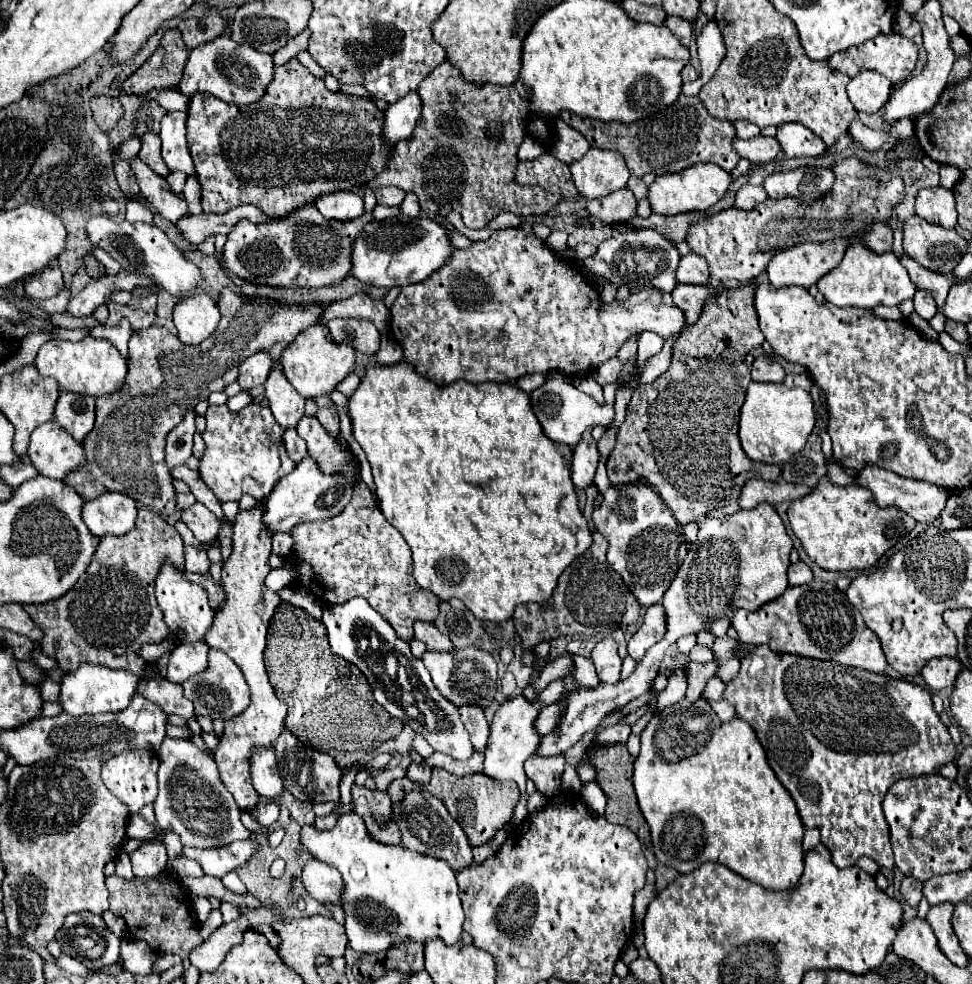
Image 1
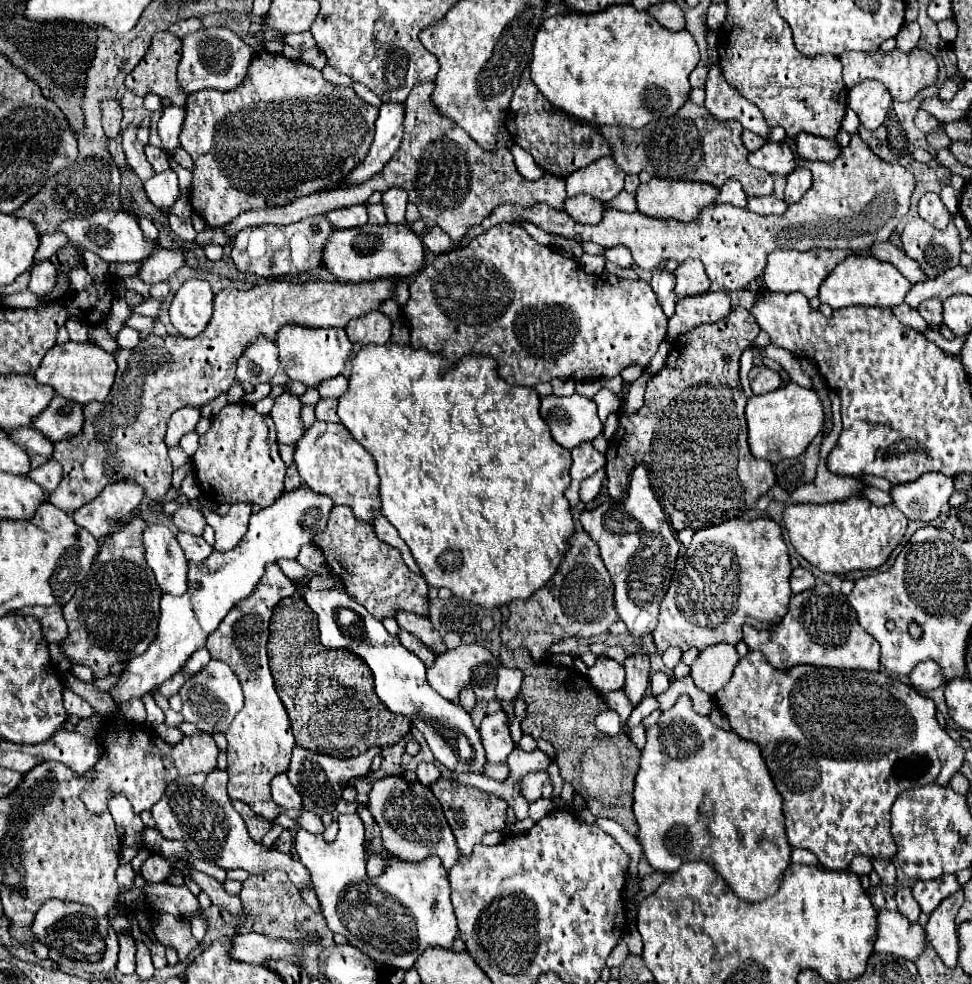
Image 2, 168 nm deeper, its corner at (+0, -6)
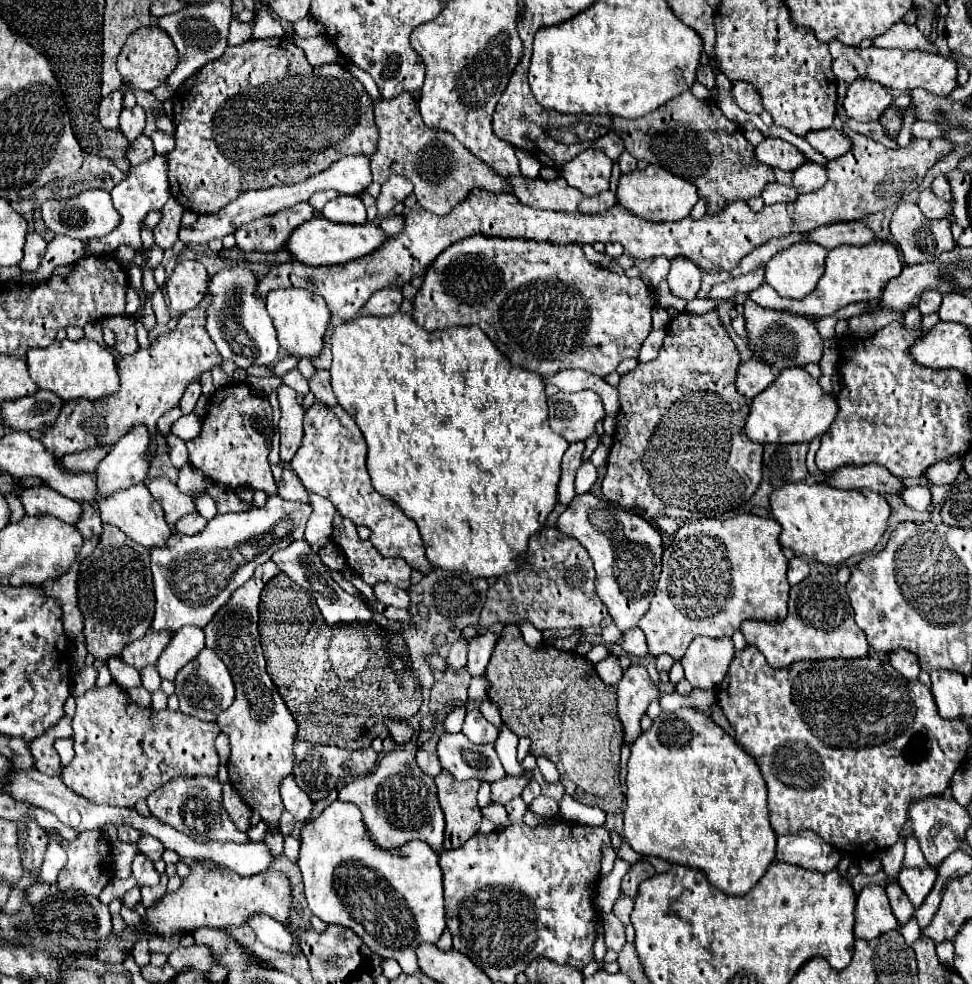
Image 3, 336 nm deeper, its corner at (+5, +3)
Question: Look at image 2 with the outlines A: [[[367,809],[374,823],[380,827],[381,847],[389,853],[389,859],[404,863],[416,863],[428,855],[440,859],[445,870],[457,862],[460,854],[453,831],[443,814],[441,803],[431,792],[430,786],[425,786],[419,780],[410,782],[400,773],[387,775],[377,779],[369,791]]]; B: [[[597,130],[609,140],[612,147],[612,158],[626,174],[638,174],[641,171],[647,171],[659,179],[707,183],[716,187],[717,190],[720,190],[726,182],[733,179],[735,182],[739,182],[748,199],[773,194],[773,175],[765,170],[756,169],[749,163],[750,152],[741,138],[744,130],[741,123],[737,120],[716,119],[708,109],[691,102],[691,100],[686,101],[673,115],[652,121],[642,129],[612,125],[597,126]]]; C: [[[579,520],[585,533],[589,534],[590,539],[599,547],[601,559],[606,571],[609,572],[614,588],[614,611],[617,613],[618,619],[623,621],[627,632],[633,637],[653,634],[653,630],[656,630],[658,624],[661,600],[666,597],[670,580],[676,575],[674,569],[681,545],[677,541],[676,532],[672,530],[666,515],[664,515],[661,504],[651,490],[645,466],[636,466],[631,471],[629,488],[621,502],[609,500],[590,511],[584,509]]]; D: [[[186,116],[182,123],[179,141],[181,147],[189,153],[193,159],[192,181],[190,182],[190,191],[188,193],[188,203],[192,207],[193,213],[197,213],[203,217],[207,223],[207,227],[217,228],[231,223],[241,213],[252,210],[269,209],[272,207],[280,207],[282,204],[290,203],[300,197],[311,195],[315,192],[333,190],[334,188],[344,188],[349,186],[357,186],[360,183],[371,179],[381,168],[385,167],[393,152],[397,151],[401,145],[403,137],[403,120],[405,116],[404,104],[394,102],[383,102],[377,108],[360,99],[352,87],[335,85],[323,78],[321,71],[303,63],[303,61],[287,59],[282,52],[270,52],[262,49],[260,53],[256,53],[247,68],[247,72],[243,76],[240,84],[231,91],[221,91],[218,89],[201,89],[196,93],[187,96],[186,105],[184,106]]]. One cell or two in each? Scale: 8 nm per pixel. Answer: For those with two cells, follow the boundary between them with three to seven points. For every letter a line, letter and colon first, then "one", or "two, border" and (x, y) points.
A: one
B: one
C: one
D: two, border (378, 108), (375, 120), (375, 133), (368, 151), (362, 162), (355, 166), (337, 186)

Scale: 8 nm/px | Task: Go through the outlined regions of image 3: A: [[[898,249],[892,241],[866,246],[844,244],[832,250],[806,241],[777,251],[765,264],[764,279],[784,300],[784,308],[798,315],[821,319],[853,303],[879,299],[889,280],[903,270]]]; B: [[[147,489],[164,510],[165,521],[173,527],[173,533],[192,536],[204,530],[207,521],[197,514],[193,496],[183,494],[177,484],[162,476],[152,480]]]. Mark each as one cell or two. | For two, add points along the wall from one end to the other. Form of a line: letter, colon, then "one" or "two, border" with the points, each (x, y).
A: two, border (828, 251), (825, 255), (824, 271), (815, 287), (810, 293), (799, 300), (791, 300)
B: two, border (196, 513), (183, 515), (172, 526)

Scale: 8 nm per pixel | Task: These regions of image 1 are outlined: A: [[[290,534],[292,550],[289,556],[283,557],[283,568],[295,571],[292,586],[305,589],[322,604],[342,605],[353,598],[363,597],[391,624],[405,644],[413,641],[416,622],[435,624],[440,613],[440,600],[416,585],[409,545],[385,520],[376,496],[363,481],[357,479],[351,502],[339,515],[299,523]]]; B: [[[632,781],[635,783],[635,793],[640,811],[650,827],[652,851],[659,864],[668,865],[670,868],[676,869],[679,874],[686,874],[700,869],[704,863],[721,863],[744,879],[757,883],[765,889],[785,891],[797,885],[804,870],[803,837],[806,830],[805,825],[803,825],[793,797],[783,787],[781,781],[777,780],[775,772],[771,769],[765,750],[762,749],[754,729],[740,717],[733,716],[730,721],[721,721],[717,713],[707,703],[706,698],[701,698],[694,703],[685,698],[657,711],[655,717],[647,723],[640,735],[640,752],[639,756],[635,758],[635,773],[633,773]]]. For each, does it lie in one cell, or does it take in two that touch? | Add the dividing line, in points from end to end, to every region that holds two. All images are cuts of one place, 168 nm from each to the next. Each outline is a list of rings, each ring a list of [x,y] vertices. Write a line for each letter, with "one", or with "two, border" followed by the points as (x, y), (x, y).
A: one
B: one

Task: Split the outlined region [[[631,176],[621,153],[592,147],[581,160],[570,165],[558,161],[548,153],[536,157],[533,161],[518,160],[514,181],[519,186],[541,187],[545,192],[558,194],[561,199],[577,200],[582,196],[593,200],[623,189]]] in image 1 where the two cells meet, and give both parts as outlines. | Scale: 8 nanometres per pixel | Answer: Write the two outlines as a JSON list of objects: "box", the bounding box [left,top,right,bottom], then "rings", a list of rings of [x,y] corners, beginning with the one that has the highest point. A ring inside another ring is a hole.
[{"box":[570,147,632,200],"rings":[[[598,147],[589,148],[581,160],[570,163],[570,168],[575,186],[587,200],[623,189],[632,176],[621,153]]]},{"box":[514,154,580,200],"rings":[[[551,154],[540,155],[533,161],[518,160],[514,181],[519,186],[538,186],[545,192],[558,194],[561,199],[577,200],[580,189],[575,186],[570,165]]]}]

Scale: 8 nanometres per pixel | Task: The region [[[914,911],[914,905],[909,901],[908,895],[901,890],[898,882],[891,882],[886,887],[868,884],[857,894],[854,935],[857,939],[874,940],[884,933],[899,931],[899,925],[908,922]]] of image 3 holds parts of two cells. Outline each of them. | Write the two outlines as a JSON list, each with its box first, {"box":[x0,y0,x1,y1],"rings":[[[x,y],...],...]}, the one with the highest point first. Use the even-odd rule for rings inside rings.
[{"box":[885,882,914,925],"rings":[[[891,882],[891,884],[888,884],[888,886],[885,887],[885,892],[897,923],[899,923],[899,925],[904,925],[905,922],[910,920],[912,914],[914,914],[914,905],[909,901],[908,895],[901,890],[901,886],[898,882]]]},{"box":[854,884,899,940],"rings":[[[868,884],[857,894],[854,917],[857,939],[874,940],[884,933],[899,931],[899,923],[882,885]]]}]

